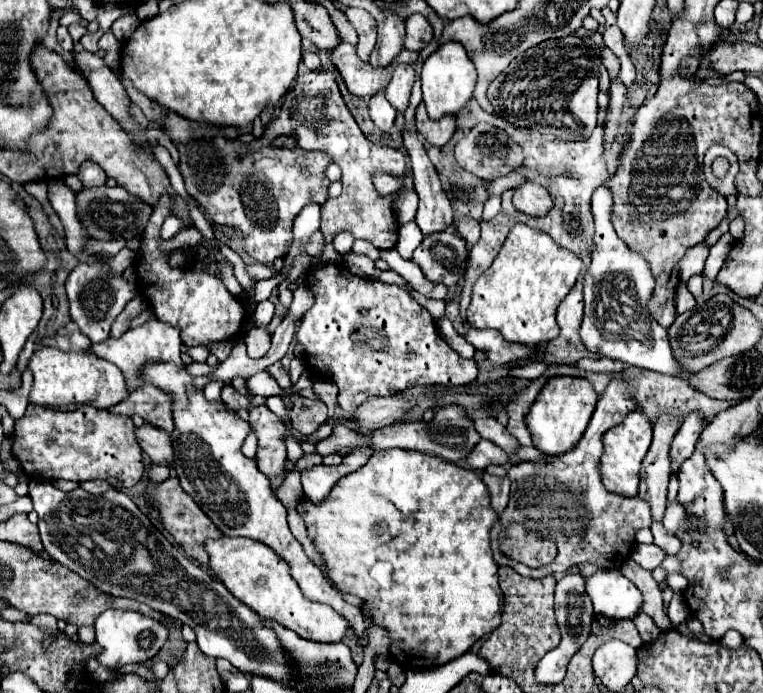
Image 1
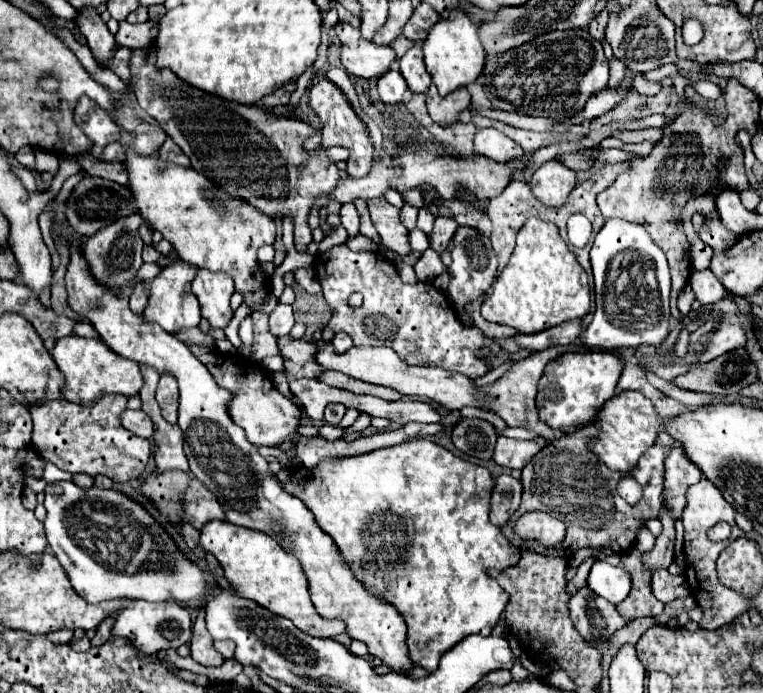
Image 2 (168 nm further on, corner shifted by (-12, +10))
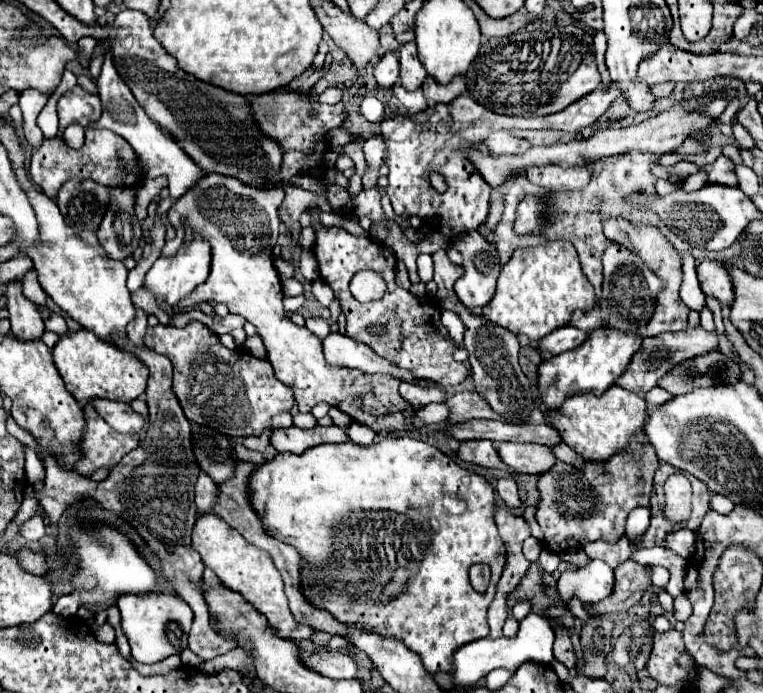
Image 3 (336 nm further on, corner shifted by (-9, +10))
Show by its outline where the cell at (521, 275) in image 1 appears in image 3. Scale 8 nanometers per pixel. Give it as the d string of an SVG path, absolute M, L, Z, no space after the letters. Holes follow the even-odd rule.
M551 241L513 253L499 273L497 293L489 305L483 307L483 315L505 329L511 329L515 335L527 335L531 341L539 341L551 331L569 325L573 311L591 311L593 307L595 291L581 271L577 251L569 241Z

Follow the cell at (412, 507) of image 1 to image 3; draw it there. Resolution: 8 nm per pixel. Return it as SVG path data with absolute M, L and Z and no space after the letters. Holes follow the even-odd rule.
M385 435L383 439L379 439L377 443L369 445L369 447L361 447L355 445L351 441L347 443L325 443L325 445L317 445L307 449L303 455L293 455L293 453L277 453L271 461L265 461L263 465L259 465L253 475L249 477L249 501L253 505L253 511L257 513L257 517L263 521L265 533L289 543L291 547L297 549L297 553L301 555L301 563L303 563L303 571L299 575L301 579L301 591L305 593L305 599L317 607L317 609L325 609L329 611L339 623L351 623L361 631L367 633L377 633L383 637L391 637L391 639L399 639L407 649L411 649L413 653L417 653L425 665L427 671L437 673L437 671L451 671L453 669L453 653L477 639L483 639L489 635L489 625L487 625L487 607L495 597L495 587L497 581L503 573L505 567L505 543L501 541L499 533L497 533L497 525L493 519L493 509L497 505L495 501L495 491L493 487L487 483L485 477L475 475L463 467L459 467L457 463L453 463L447 455L443 455L439 449L431 447L429 443L417 441L413 437L397 437L397 435ZM475 563L487 563L491 567L491 583L487 587L487 593L477 593L471 583L469 583L469 567Z

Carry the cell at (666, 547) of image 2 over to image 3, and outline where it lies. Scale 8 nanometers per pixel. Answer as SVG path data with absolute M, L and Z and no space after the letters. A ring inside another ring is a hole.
M627 559L615 569L615 585L611 595L595 605L587 605L585 609L589 611L589 615L607 615L607 613L627 611L635 603L639 603L641 595L647 591L649 585L651 585L649 571L643 565Z

